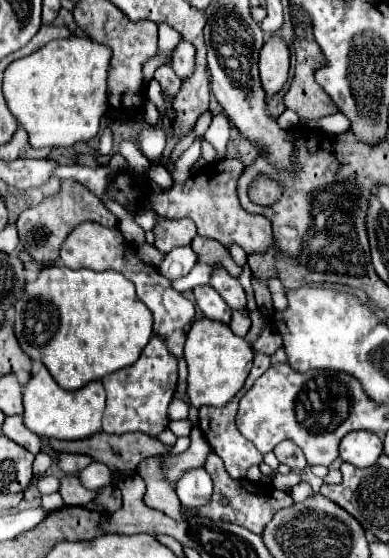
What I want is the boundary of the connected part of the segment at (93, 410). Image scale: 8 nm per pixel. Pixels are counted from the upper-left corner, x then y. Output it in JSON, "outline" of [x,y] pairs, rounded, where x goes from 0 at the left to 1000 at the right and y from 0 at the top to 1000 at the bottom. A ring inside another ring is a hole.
{"outline":[[[90,651],[80,679],[64,686],[59,729],[64,729],[59,754],[85,776],[141,787],[177,787],[177,790],[219,787],[260,772],[260,751],[270,737],[270,697],[260,683],[239,683],[213,697],[167,701],[141,686],[141,679],[131,676],[116,654]]]}

